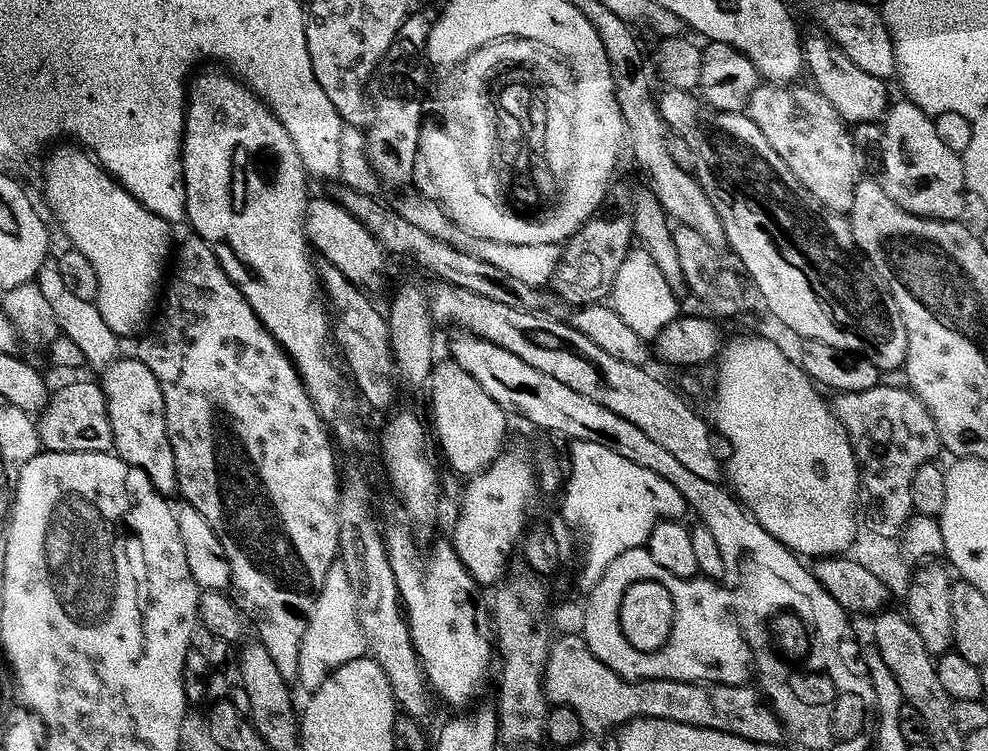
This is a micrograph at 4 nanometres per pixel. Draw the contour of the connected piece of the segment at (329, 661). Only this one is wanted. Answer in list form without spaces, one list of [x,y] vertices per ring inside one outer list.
[[[342,562],[332,564],[326,572],[326,581],[316,598],[316,606],[308,617],[306,634],[298,654],[298,674],[296,680],[305,688],[305,693],[316,691],[322,682],[338,666],[351,660],[361,659],[366,652],[364,631],[360,625],[360,614],[356,610],[356,592]]]

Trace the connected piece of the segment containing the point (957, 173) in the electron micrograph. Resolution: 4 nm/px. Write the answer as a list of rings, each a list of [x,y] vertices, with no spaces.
[[[896,106],[888,109],[882,121],[884,127],[884,184],[882,191],[898,202],[901,213],[928,222],[956,222],[964,212],[964,196],[968,183],[964,177],[961,153],[950,150],[938,136],[936,121],[925,112],[899,112]]]

